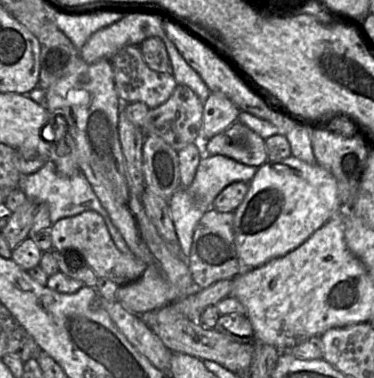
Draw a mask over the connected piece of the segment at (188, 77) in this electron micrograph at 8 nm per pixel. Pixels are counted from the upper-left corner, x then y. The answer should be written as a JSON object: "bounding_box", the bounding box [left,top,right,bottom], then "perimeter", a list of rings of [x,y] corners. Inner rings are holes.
{"bounding_box":[161,38,211,104],"perimeter":[[[164,38],[161,40],[165,43],[164,45],[173,68],[173,76],[177,84],[188,86],[204,104],[211,94],[211,91],[207,85],[197,74],[197,72],[187,64],[169,38]]]}

